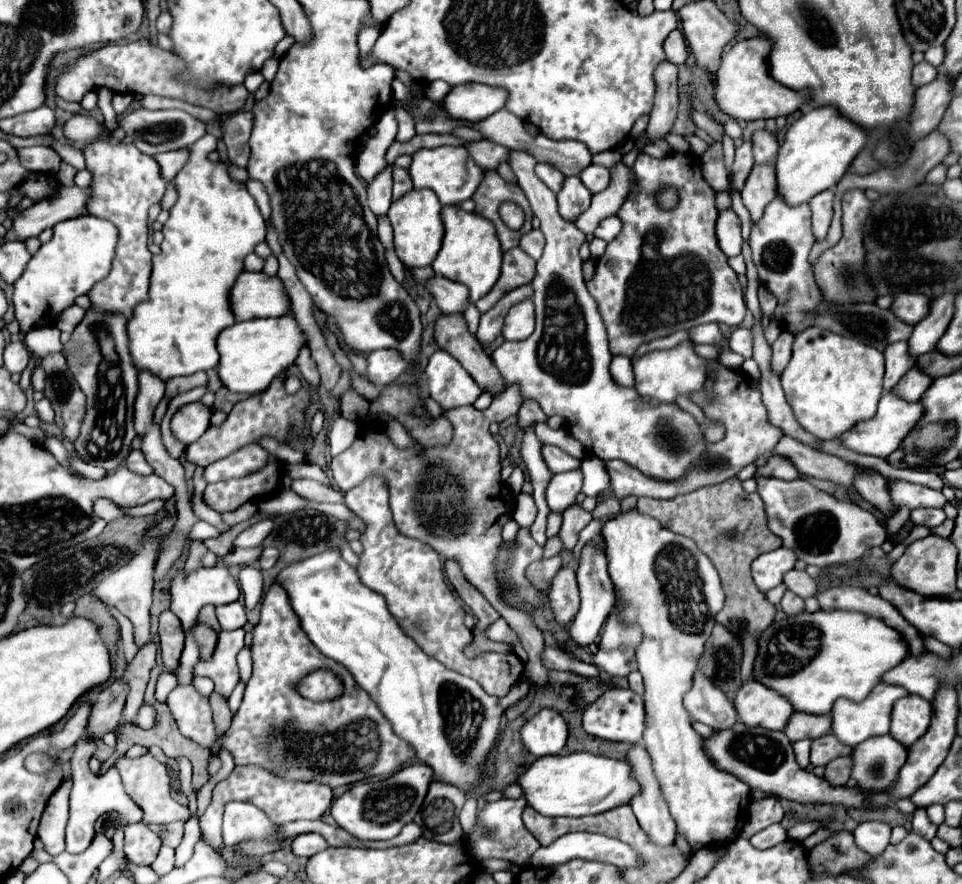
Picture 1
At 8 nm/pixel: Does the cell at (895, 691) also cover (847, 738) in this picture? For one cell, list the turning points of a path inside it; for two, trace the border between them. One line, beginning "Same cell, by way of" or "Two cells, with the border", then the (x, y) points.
Same cell, by way of (847, 734)

